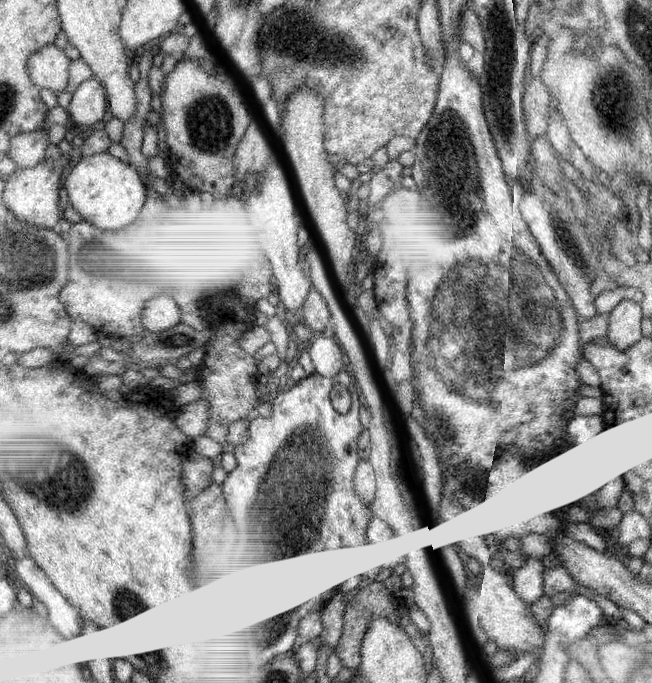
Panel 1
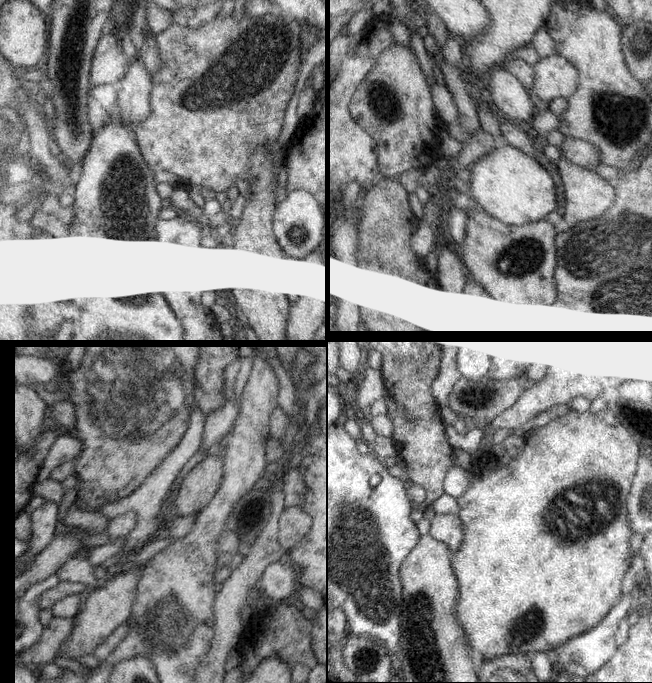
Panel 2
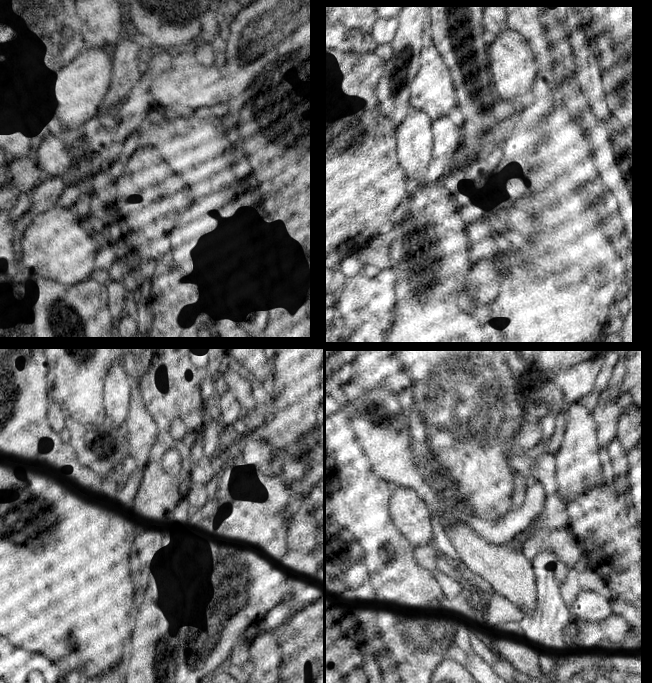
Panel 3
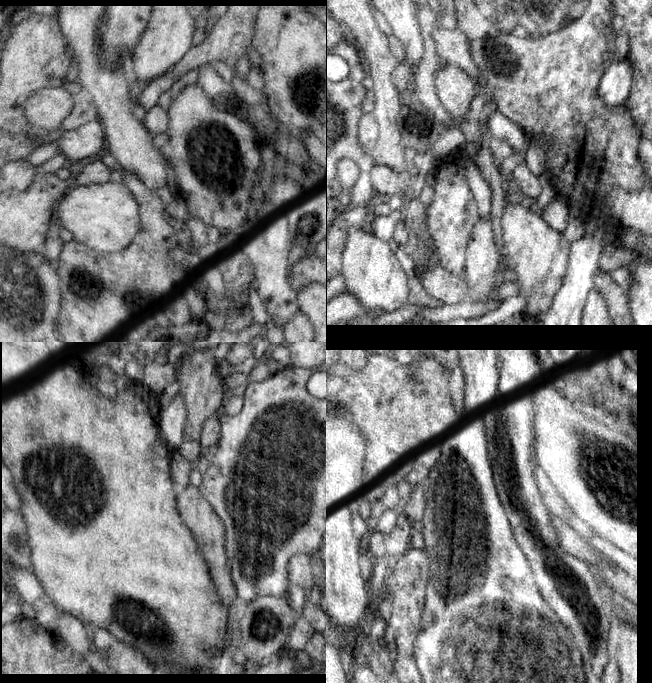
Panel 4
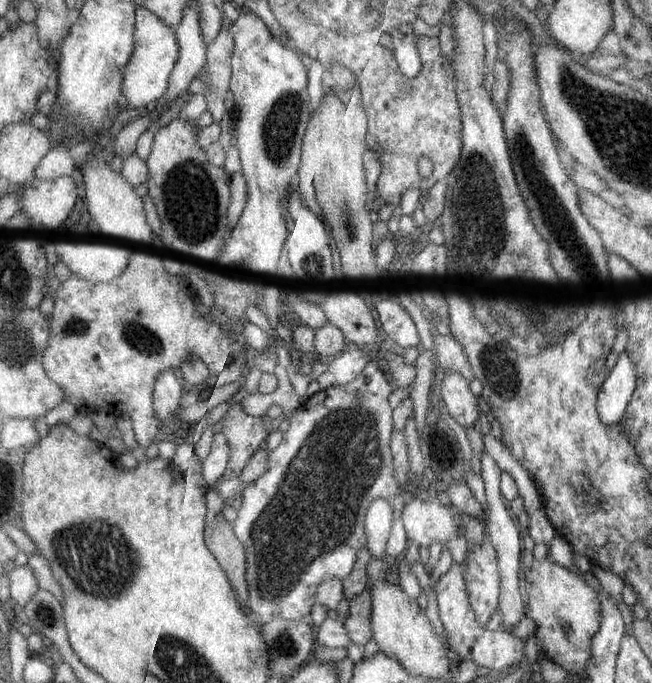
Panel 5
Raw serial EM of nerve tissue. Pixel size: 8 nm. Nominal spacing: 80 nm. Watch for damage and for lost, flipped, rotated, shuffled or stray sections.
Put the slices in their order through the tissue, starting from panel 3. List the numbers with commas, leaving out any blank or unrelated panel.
3, 2, 1, 4, 5

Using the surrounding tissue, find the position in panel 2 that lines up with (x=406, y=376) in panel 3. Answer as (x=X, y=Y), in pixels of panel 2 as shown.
(x=187, y=354)

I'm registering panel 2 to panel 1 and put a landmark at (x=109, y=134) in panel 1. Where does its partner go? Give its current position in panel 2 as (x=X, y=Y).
(x=496, y=125)

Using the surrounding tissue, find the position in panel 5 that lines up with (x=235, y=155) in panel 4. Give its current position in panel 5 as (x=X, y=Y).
(x=211, y=201)

